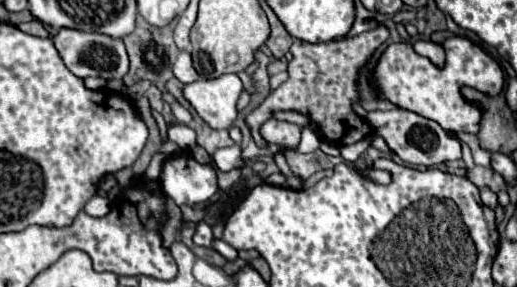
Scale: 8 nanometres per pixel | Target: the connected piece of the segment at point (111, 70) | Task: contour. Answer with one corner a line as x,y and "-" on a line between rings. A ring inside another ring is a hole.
59,29
51,39
67,69
79,79
101,77
105,81
113,81
113,79
123,79
129,71
129,59
123,39
115,39
103,33
85,33
77,29

